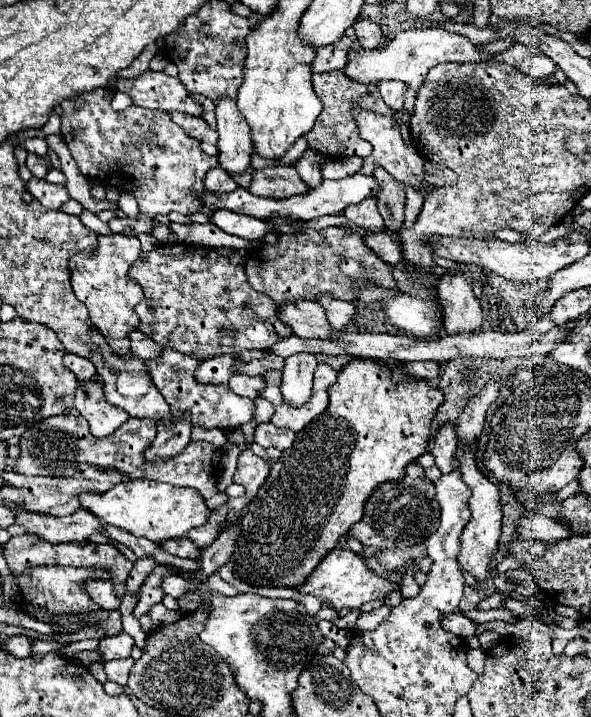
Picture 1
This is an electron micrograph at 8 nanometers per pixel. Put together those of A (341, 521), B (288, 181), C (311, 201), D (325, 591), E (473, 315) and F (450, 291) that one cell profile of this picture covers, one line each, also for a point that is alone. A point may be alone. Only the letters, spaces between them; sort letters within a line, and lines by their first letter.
A
B
C
D
E F

